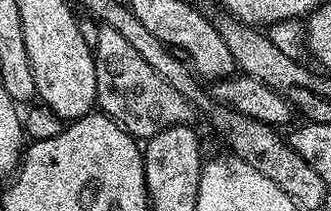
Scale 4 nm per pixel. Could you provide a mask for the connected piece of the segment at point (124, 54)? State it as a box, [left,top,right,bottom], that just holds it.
[94,25,198,140]

